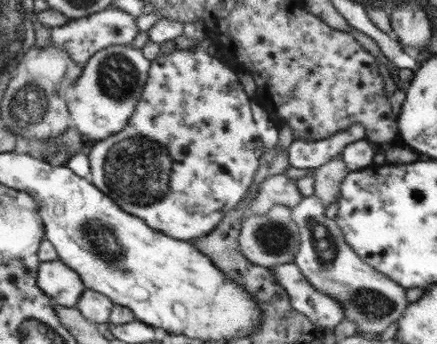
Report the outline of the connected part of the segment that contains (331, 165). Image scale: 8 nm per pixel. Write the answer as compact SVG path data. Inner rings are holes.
M334 155L326 164L314 170L314 195L322 200L324 207L338 201L340 185L348 173L342 155Z

